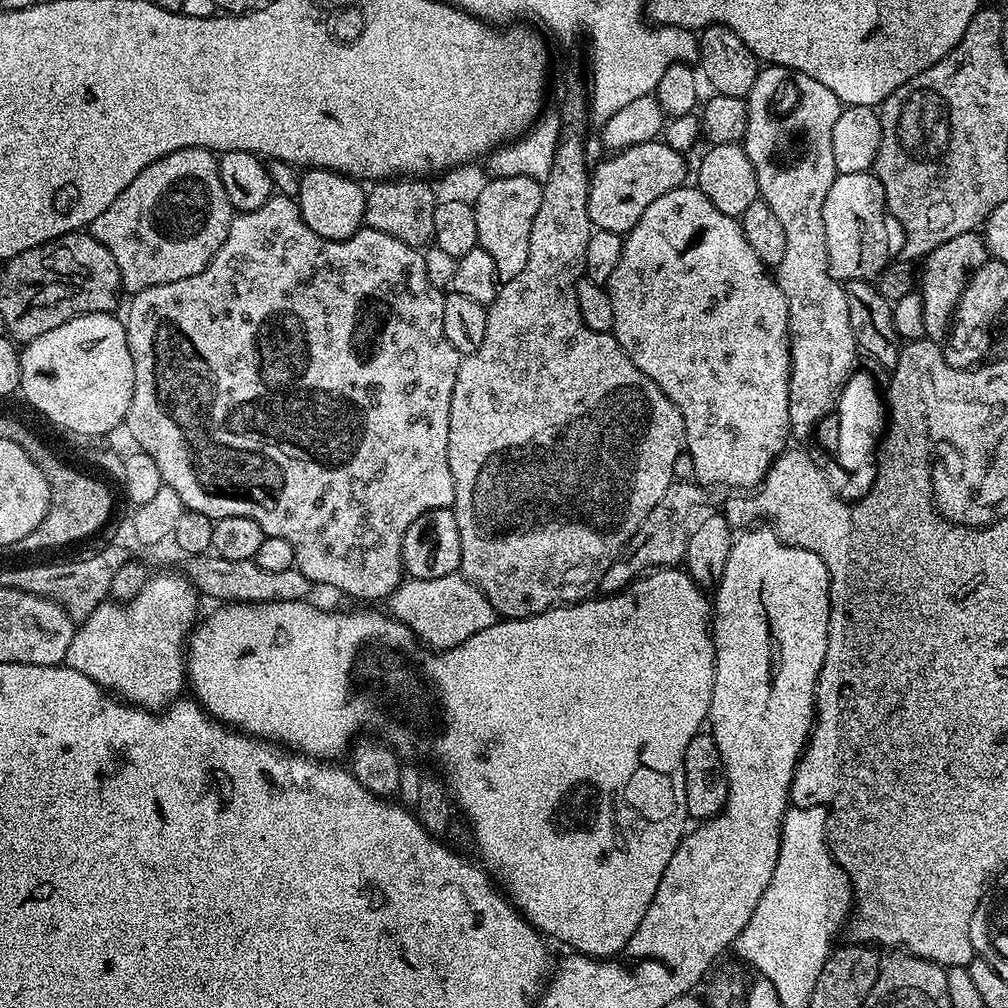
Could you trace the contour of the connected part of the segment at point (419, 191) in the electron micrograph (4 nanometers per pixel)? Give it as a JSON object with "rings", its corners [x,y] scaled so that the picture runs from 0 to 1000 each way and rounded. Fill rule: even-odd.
{"rings":[[[390,177],[370,182],[361,196],[361,222],[387,232],[387,236],[395,236],[395,240],[403,240],[408,246],[428,243],[435,194],[429,191],[425,181],[421,177]]]}

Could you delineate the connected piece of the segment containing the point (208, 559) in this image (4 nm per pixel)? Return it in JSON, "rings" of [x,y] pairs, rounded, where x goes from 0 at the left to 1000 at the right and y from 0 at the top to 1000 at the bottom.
{"rings":[[[213,550],[191,552],[186,557],[187,576],[199,592],[211,591],[214,597],[233,597],[236,599],[263,599],[264,597],[292,597],[306,595],[306,586],[312,583],[310,576],[296,564],[269,566],[260,565],[253,556],[228,558]]]}

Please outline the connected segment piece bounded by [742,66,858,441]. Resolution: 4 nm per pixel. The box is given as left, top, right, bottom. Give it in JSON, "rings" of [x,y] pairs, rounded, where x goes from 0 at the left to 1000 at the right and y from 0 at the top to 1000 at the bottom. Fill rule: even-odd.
{"rings":[[[758,65],[753,68],[751,79],[748,81],[747,87],[741,93],[740,102],[742,104],[742,120],[740,121],[740,129],[738,130],[738,138],[736,140],[740,153],[744,157],[744,161],[748,165],[748,173],[752,177],[752,188],[754,189],[754,197],[760,200],[760,204],[764,204],[764,208],[768,208],[768,212],[776,220],[776,224],[780,231],[780,249],[776,260],[769,266],[768,273],[770,283],[776,288],[776,292],[780,296],[780,308],[782,309],[782,338],[784,339],[784,351],[786,352],[786,366],[784,367],[784,415],[782,416],[782,428],[785,436],[798,437],[817,416],[826,412],[829,401],[832,399],[832,393],[835,391],[836,384],[842,373],[845,372],[850,364],[849,353],[851,354],[851,346],[849,344],[849,336],[847,335],[847,327],[843,327],[843,311],[839,305],[839,292],[837,291],[837,283],[832,278],[828,278],[821,271],[821,249],[819,248],[819,220],[815,220],[815,204],[819,200],[819,192],[823,189],[823,185],[827,181],[827,177],[831,174],[827,165],[827,145],[825,138],[827,137],[827,121],[831,121],[831,113],[835,106],[834,101],[826,91],[819,89],[819,85],[815,85],[815,81],[808,81],[808,77],[804,77],[800,73],[796,73],[792,69],[784,69],[783,67],[771,67],[769,65]]]}

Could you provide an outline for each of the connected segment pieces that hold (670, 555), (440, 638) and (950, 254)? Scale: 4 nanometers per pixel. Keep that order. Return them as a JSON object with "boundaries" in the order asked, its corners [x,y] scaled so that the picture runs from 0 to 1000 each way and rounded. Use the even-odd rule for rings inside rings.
{"boundaries":[[[[669,478],[657,490],[653,502],[641,510],[641,518],[633,522],[633,526],[625,534],[622,544],[607,557],[605,565],[597,569],[594,586],[599,589],[615,587],[634,575],[640,567],[656,562],[671,562],[676,559],[681,550],[681,542],[685,542],[685,532],[700,514],[708,510],[708,504],[702,501],[699,485],[690,478]]],[[[455,569],[426,575],[402,574],[389,586],[383,602],[392,615],[397,615],[410,627],[418,640],[429,645],[454,641],[494,615],[483,593]]],[[[971,229],[950,232],[950,236],[935,240],[935,244],[931,244],[919,255],[916,259],[917,267],[911,270],[911,289],[915,296],[915,323],[920,336],[933,339],[940,332],[944,312],[954,288],[960,282],[961,274],[969,270],[980,257],[980,246]]]]}

